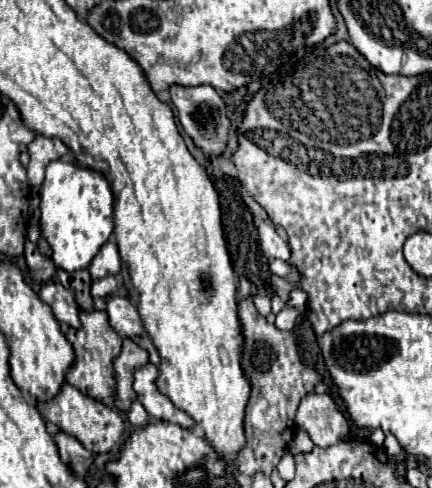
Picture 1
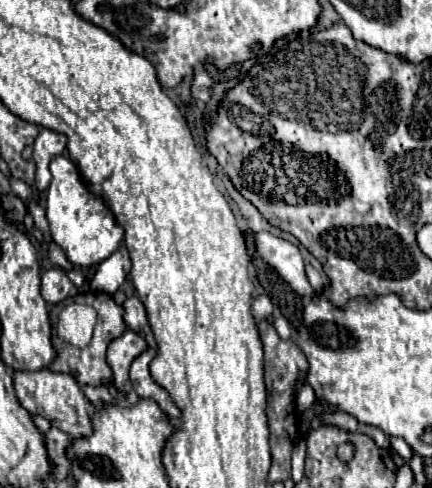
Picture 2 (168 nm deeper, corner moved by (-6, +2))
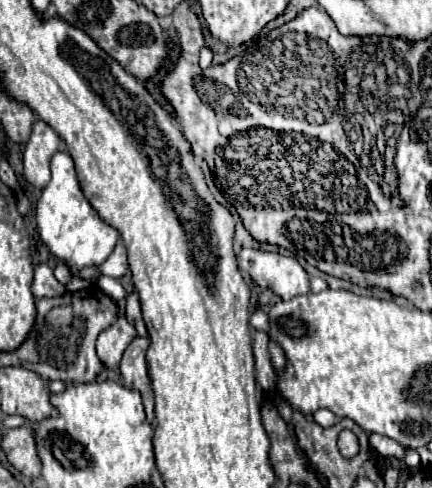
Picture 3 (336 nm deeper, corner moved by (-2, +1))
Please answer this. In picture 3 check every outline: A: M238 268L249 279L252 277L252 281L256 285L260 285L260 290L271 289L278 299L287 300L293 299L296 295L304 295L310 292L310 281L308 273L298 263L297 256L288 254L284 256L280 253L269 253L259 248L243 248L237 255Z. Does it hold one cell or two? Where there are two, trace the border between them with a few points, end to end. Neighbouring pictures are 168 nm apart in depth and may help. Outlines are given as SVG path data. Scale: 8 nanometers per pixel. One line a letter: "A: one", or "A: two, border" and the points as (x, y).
A: one

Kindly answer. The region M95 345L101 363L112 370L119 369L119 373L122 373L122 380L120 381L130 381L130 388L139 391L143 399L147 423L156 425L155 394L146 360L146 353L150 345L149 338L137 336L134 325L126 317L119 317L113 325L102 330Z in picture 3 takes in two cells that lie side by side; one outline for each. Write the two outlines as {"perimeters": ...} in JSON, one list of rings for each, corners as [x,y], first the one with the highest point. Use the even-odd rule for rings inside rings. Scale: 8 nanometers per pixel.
{"perimeters":[[[[119,317],[113,325],[102,330],[95,344],[101,363],[112,370],[118,369],[124,350],[136,336],[134,325],[126,317]]],[[[136,336],[124,350],[118,369],[122,373],[120,381],[130,381],[130,388],[141,394],[147,423],[156,425],[155,394],[146,360],[149,345],[149,338]]]]}

